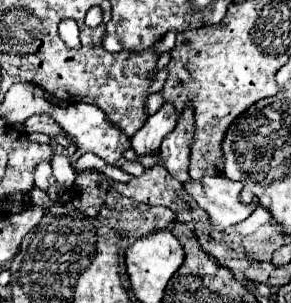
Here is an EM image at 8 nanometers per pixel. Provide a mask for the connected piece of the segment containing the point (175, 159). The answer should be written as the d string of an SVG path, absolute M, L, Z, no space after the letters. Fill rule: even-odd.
M185 109L181 119L177 121L177 127L165 137L159 157L163 167L179 181L185 183L189 181L189 151L191 151L191 141L193 141L193 111Z

